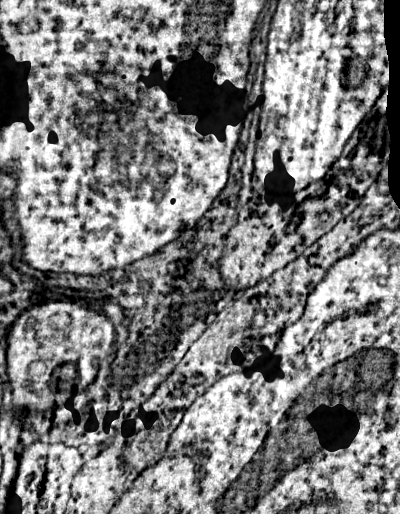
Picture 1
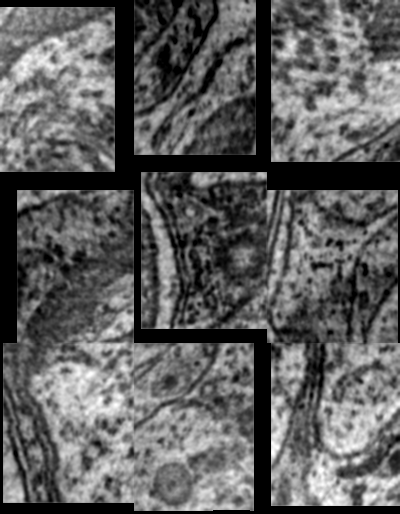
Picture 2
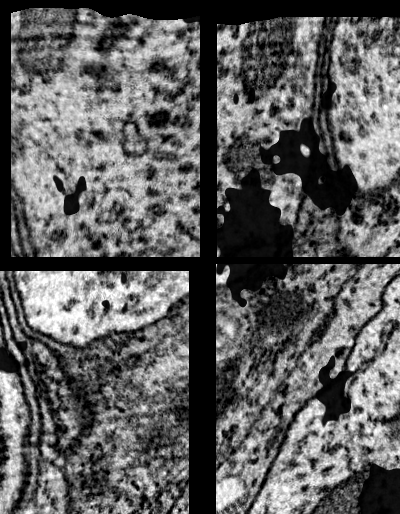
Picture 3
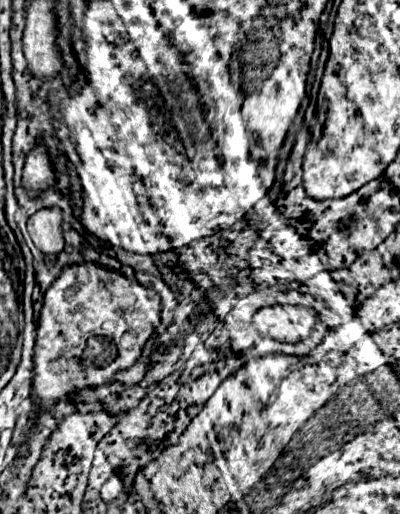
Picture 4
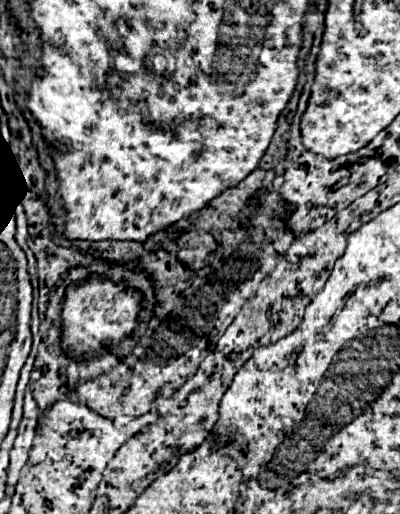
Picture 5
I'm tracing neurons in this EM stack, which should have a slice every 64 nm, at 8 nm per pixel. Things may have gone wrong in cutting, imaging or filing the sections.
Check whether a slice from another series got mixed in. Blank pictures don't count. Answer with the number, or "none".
none

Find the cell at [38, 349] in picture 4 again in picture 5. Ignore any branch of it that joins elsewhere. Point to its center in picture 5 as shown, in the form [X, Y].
[93, 313]

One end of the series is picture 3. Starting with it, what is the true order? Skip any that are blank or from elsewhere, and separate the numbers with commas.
3, 2, 5, 1, 4

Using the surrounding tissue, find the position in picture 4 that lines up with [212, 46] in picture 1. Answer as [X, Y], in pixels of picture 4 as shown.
[283, 18]

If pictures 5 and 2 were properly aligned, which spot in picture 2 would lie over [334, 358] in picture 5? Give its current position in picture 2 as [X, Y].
[199, 131]

